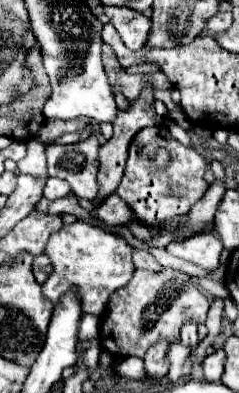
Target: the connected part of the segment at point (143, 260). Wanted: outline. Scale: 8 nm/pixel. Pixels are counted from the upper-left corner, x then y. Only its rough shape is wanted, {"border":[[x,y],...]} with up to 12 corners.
{"border":[[135,249],[133,263],[137,269],[161,271],[161,265],[149,251]]}

